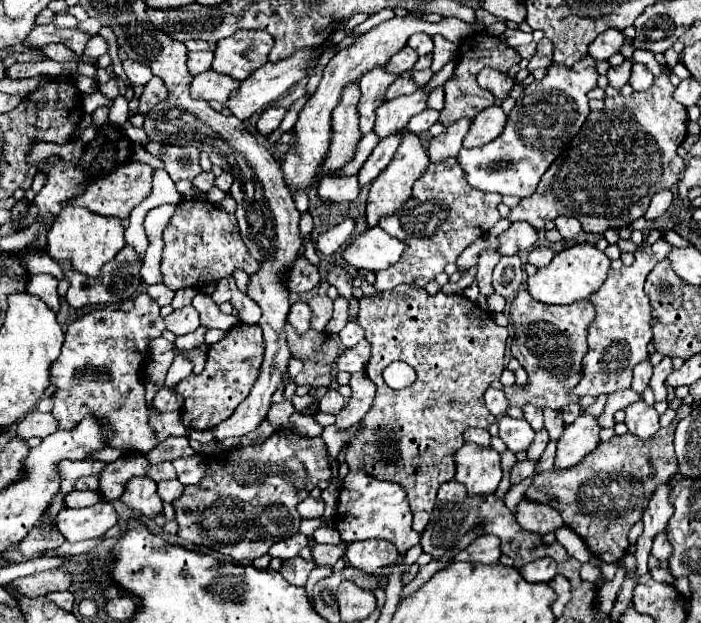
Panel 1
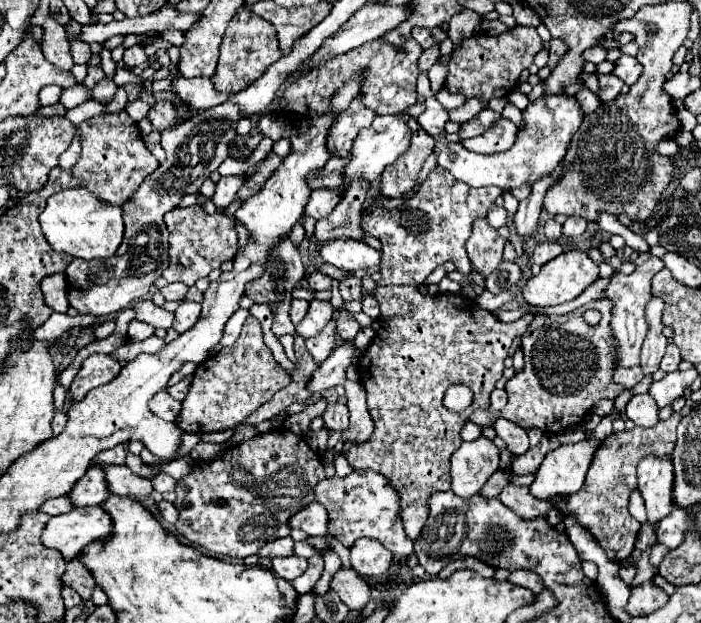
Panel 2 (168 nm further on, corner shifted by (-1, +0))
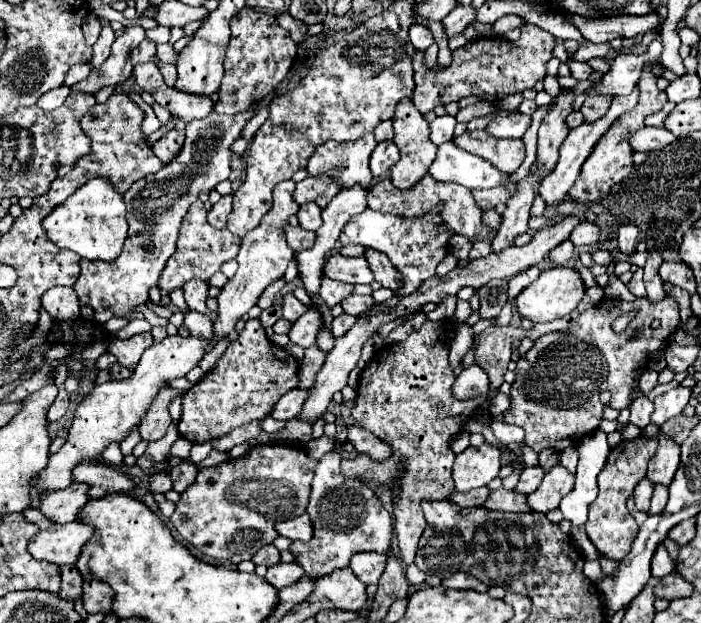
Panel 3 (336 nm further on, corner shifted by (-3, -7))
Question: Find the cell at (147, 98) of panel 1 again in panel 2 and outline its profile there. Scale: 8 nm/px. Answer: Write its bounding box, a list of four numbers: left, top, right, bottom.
[149,101,177,133]

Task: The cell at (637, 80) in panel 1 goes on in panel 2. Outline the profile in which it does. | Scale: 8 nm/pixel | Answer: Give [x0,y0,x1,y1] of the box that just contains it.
[613,55,641,85]

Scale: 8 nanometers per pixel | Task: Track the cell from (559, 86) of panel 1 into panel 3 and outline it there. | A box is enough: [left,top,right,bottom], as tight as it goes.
[429,142,509,190]

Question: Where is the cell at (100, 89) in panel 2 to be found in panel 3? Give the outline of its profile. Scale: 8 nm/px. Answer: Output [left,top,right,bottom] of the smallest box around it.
[91,18,115,68]

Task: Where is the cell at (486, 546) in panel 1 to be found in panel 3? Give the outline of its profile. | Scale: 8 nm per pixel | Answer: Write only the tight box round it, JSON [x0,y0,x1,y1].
[441,572,489,592]

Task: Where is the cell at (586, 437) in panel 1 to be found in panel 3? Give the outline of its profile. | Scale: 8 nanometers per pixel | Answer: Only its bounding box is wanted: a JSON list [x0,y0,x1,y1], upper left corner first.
[527,464,575,514]

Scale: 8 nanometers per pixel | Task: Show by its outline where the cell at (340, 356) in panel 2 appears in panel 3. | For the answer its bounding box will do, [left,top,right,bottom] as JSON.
[271,388,311,420]

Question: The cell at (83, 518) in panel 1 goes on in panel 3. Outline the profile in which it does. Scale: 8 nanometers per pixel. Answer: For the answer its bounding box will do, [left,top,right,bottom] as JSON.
[29,520,95,566]

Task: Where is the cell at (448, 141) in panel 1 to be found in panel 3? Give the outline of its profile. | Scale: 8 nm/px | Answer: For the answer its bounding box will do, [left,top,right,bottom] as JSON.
[485,114,531,138]

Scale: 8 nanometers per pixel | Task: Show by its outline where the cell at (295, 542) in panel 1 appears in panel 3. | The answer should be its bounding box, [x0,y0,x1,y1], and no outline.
[253,544,281,566]

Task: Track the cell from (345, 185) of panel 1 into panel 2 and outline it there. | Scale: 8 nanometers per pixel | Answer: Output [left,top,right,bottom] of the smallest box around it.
[305,189,341,219]

